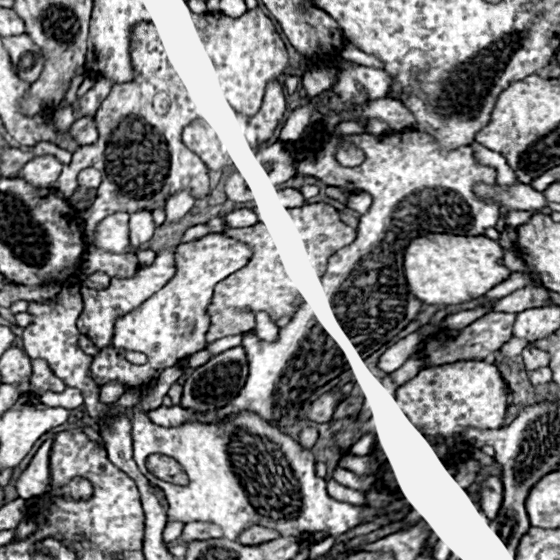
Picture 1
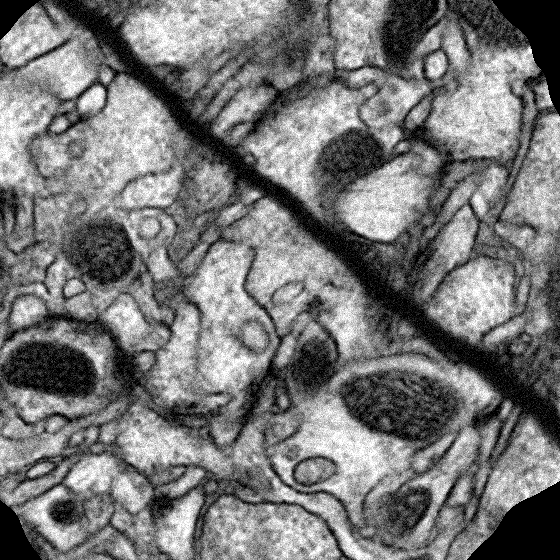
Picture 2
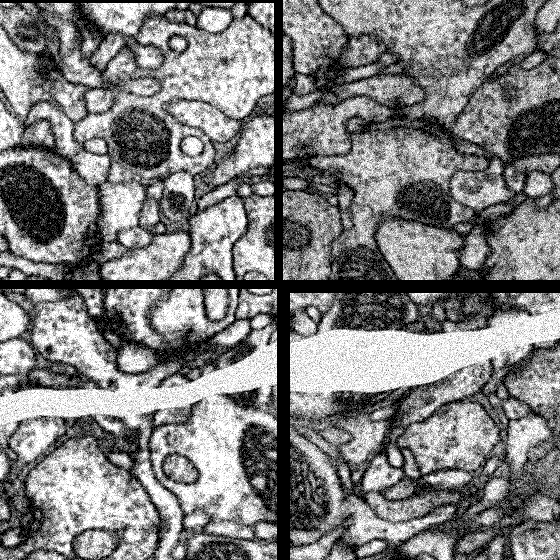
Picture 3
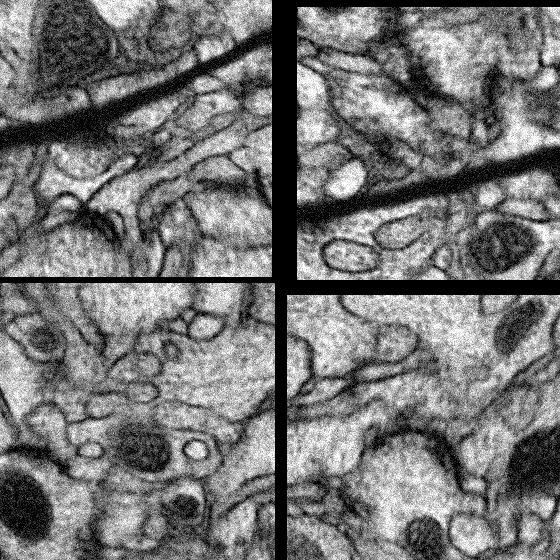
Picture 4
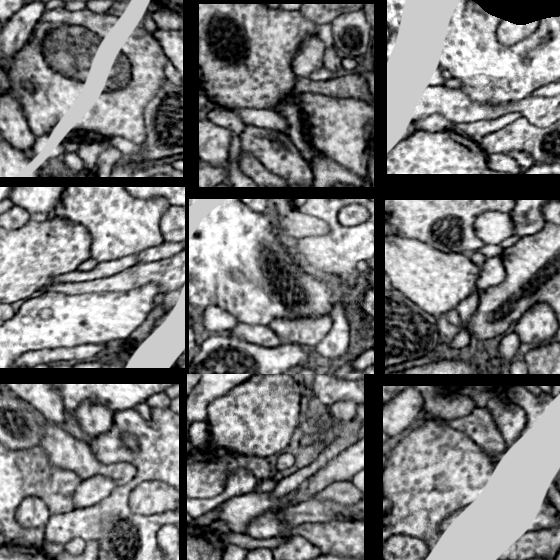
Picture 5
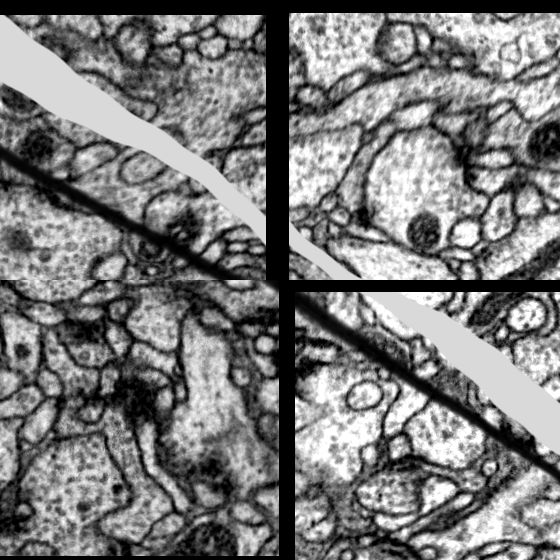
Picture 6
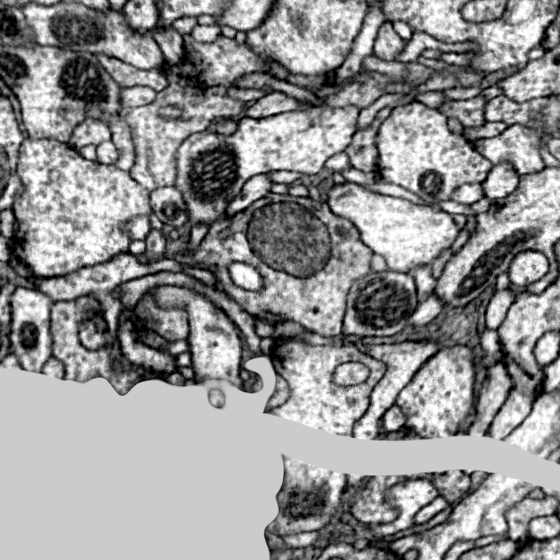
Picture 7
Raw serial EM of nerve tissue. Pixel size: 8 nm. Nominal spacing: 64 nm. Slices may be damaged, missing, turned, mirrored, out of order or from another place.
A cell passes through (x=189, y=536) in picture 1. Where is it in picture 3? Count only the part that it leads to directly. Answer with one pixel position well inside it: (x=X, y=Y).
(x=225, y=529)

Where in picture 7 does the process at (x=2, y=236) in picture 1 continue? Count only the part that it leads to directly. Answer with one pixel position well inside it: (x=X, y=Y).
(x=74, y=210)

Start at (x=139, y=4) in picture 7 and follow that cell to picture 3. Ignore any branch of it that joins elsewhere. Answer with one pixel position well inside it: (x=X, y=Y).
(x=113, y=44)

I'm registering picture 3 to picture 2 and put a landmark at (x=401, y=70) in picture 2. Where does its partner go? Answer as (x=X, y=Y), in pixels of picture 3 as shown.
(x=508, y=169)

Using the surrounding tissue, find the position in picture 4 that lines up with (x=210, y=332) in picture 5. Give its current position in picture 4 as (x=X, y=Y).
(x=484, y=206)

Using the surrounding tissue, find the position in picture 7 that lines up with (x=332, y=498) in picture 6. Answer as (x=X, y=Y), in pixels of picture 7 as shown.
(x=320, y=507)

